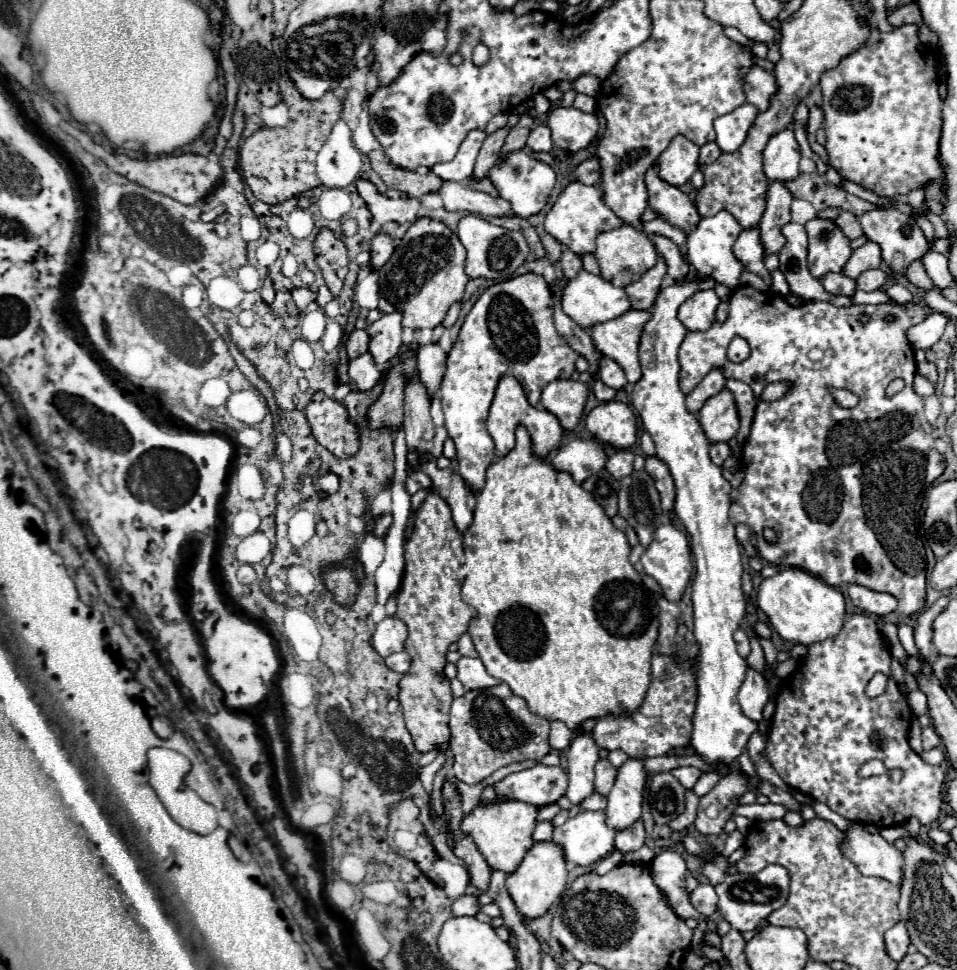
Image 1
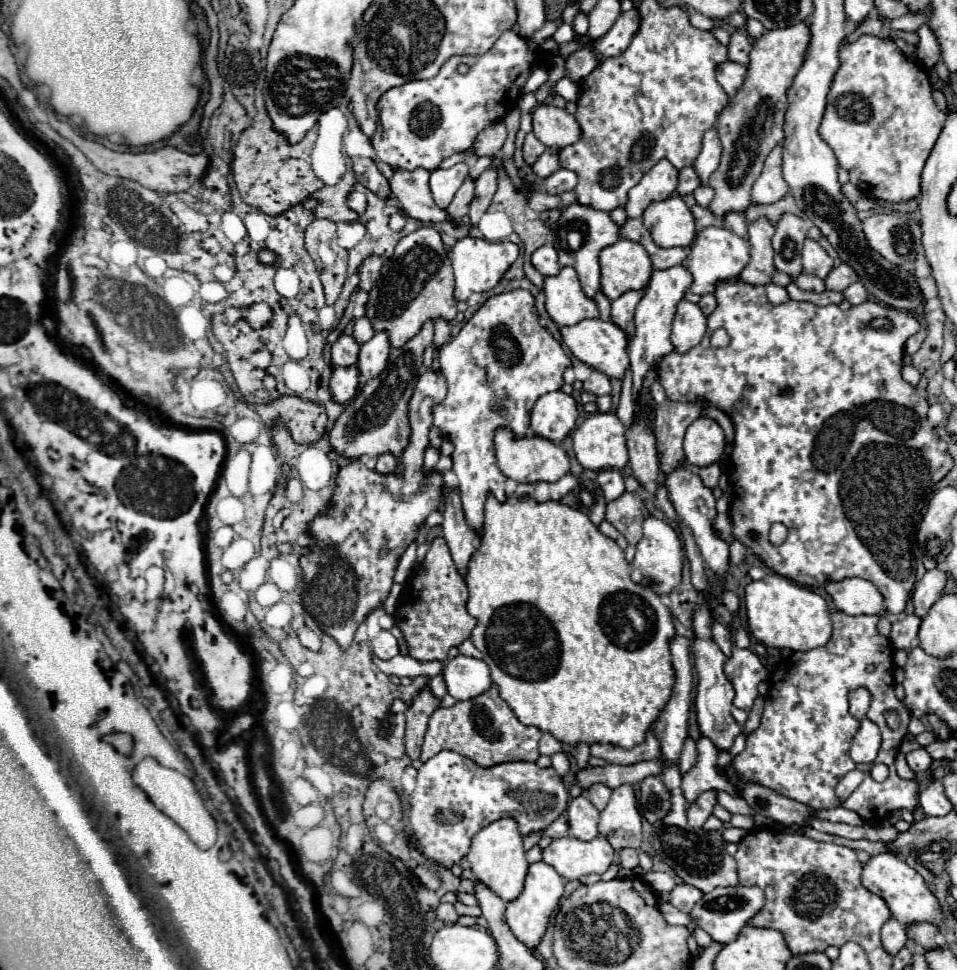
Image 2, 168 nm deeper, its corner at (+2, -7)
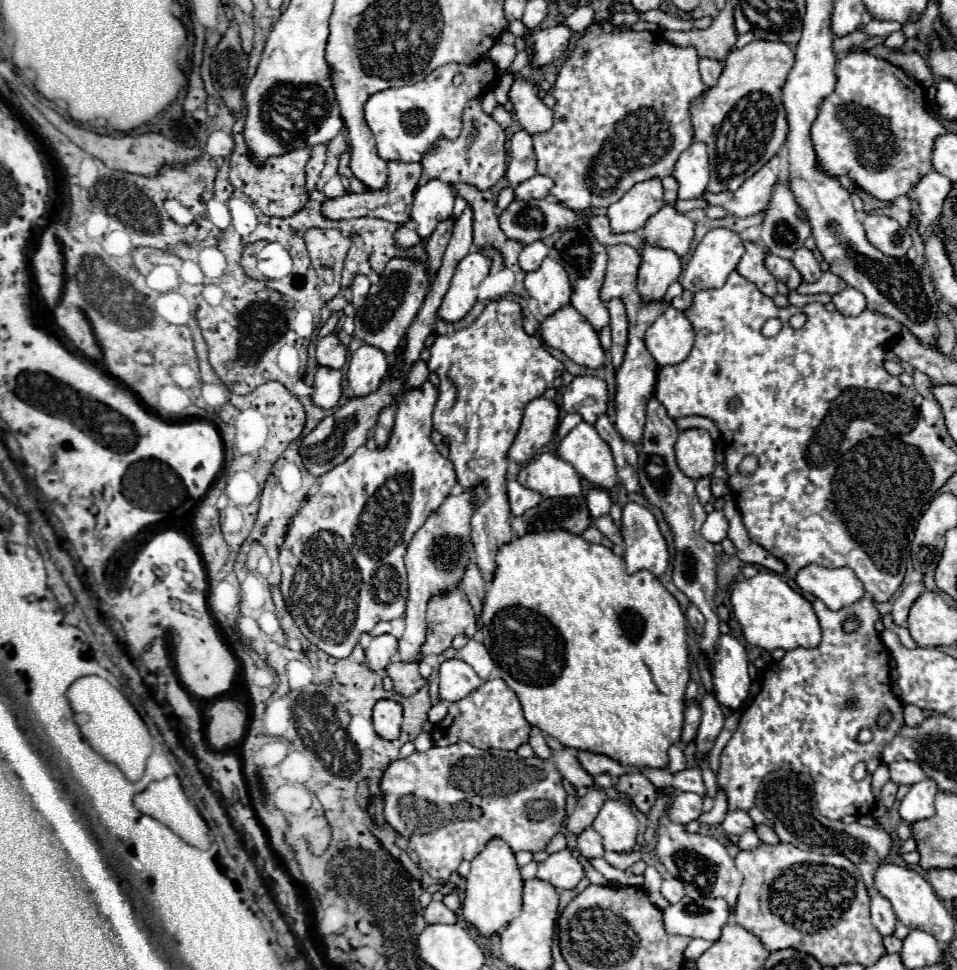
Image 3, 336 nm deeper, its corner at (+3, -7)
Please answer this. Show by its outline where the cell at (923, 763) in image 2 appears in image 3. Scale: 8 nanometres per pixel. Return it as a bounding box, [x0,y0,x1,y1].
[889,761,925,785]

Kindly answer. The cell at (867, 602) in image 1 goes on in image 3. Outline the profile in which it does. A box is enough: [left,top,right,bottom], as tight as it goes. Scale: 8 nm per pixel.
[795,565,865,611]

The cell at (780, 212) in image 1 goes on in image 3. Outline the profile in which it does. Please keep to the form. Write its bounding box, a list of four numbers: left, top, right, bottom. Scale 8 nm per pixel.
[737,241,777,297]

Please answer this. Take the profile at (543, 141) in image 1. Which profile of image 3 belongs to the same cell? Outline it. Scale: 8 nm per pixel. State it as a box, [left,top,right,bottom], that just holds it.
[505,129,535,187]

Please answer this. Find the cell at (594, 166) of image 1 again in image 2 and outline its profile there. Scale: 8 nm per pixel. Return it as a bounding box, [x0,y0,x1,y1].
[544,169,576,195]

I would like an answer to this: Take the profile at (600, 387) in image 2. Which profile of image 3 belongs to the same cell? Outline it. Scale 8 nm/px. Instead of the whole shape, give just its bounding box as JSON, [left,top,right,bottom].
[561,375,607,423]

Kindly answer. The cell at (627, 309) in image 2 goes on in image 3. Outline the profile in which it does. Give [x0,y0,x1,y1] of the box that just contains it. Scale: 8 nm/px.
[607,299,629,371]

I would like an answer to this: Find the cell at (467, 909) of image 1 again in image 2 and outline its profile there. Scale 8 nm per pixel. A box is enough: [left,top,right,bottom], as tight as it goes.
[436,903,460,923]

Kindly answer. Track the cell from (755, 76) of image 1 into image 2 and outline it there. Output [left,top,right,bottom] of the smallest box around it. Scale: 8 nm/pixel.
[716,61,746,97]

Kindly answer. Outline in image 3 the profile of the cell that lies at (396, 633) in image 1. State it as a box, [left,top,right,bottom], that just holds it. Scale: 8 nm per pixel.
[365,635,397,671]

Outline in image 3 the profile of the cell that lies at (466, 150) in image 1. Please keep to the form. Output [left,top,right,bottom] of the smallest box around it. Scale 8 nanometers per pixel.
[413,179,457,239]

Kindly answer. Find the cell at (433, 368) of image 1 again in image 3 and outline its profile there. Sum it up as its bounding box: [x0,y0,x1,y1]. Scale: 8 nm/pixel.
[281,381,457,659]

